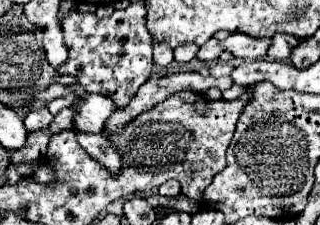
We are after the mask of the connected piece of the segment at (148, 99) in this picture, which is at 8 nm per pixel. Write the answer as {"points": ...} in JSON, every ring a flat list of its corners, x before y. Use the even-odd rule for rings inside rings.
{"points":[[175,73,175,75,165,75,161,79,149,79,145,85,141,85,141,89,137,91,137,95,131,99,131,103,123,109,115,109,115,113,107,119,105,131,113,133,115,129,123,127,125,121,135,119,141,111,147,111,149,107,157,105,161,99,167,99,169,95,183,91,183,89,191,89,191,91,201,91,205,93,209,87,219,87,221,91,233,87,233,79,231,77,207,77,203,79,199,73]]}

